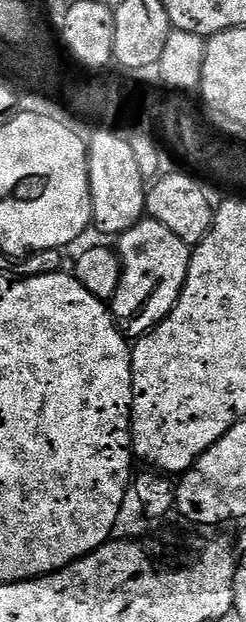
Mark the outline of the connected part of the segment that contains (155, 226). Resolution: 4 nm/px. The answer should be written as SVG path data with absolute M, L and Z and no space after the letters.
M149 216L117 235L116 242L122 275L112 299L112 313L123 335L137 340L165 320L170 315L170 309L177 304L192 250L184 240L180 240L180 236L176 236L176 232L168 232L164 224Z

